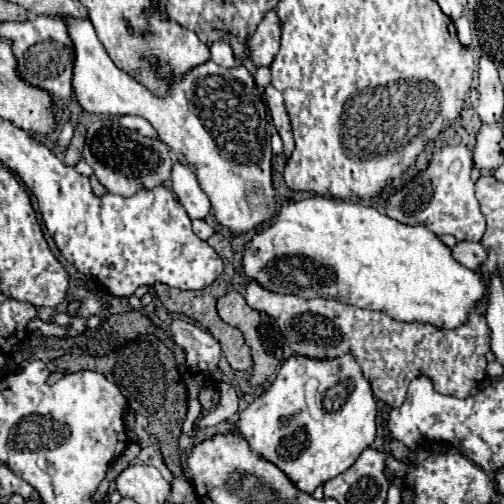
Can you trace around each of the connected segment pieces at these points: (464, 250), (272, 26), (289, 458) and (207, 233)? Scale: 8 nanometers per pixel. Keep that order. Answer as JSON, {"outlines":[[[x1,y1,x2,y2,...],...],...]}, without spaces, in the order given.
{"outlines":[[[460,241,456,247,452,247,452,255,464,267,478,271,480,265,486,261,488,251,480,243,464,243,464,241]],[[270,11,250,43,250,60,257,67,269,67,280,49,280,19]],[[348,351,334,359,312,359,304,355,290,355,278,369,268,391,256,397,242,413,238,431,248,439,250,447,264,459,276,463,294,485,304,493,314,493,316,487,348,471,360,453,376,439,376,401,370,381,362,375,362,367]],[[202,219,192,221,192,227,194,227,196,237,198,237,198,239,202,239,202,241,208,241,208,239,214,235,214,229,212,229,206,221,202,221]]]}

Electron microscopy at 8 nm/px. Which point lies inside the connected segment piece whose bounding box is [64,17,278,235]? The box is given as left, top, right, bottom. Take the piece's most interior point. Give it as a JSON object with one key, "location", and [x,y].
{"location":[214,119]}

